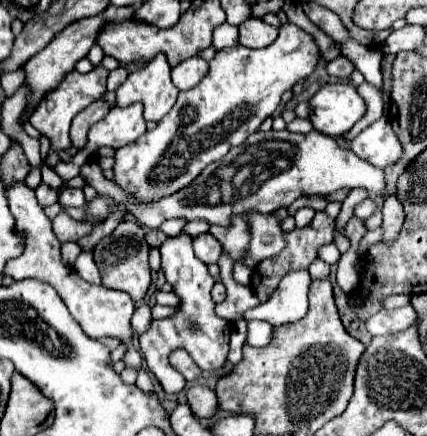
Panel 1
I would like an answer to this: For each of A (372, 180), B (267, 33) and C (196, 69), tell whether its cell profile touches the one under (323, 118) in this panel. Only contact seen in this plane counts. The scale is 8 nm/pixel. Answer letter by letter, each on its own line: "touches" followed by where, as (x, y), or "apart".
A: touches (323, 133)
B: apart
C: apart

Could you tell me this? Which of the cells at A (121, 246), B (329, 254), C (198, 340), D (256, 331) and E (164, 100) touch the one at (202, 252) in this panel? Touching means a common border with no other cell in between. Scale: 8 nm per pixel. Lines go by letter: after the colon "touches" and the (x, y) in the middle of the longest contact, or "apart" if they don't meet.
A: apart
B: apart
C: touches (196, 255)
D: apart
E: apart

